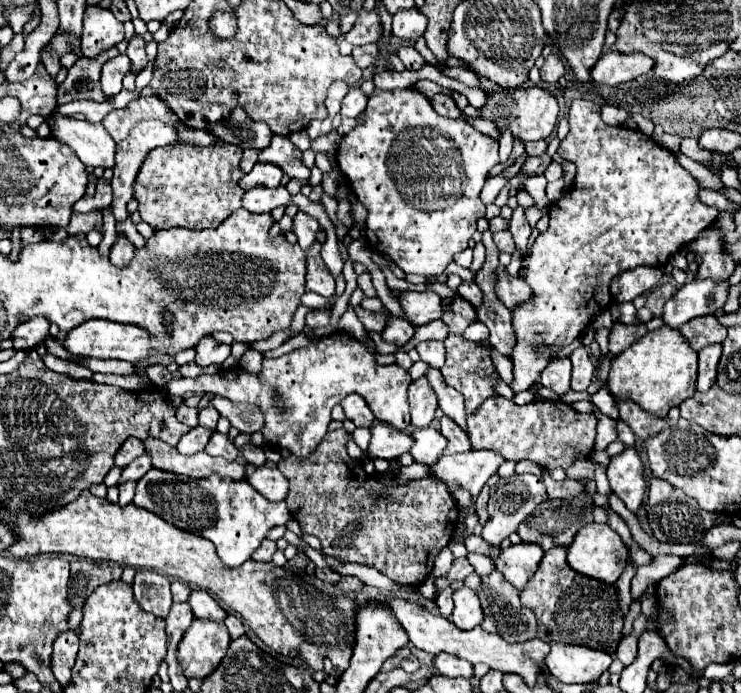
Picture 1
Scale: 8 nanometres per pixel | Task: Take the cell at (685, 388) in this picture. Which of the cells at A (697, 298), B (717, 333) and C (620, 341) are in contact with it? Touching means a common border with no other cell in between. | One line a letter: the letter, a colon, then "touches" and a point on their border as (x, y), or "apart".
A: touches (671, 327)
B: touches (686, 341)
C: touches (630, 346)

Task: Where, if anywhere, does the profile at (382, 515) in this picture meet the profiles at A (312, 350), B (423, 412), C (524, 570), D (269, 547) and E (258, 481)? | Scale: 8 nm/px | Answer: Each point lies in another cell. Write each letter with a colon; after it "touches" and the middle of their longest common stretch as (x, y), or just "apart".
A: touches (313, 451)
B: apart
C: apart
D: apart
E: touches (286, 479)

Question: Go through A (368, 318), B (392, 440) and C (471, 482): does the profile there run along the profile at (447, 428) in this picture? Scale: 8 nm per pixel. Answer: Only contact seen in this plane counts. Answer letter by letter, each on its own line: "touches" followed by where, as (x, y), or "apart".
A: apart
B: apart
C: touches (457, 453)

